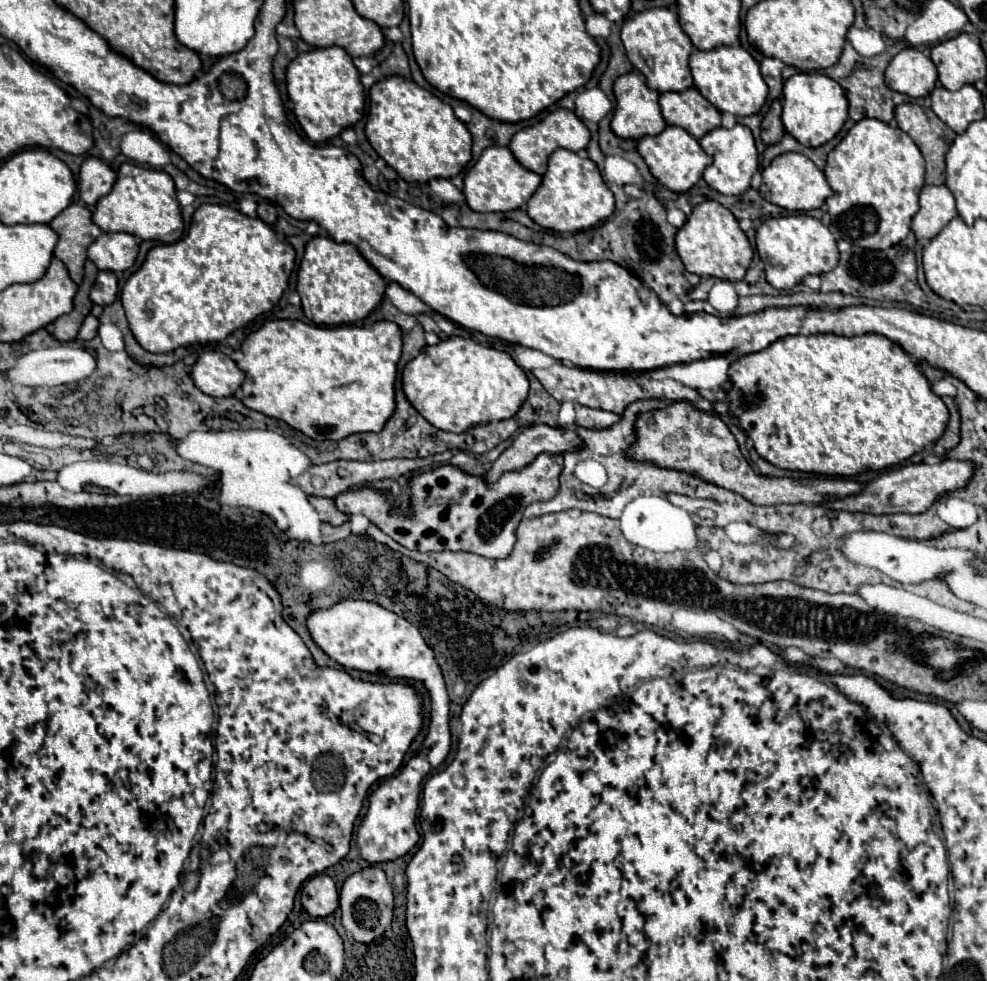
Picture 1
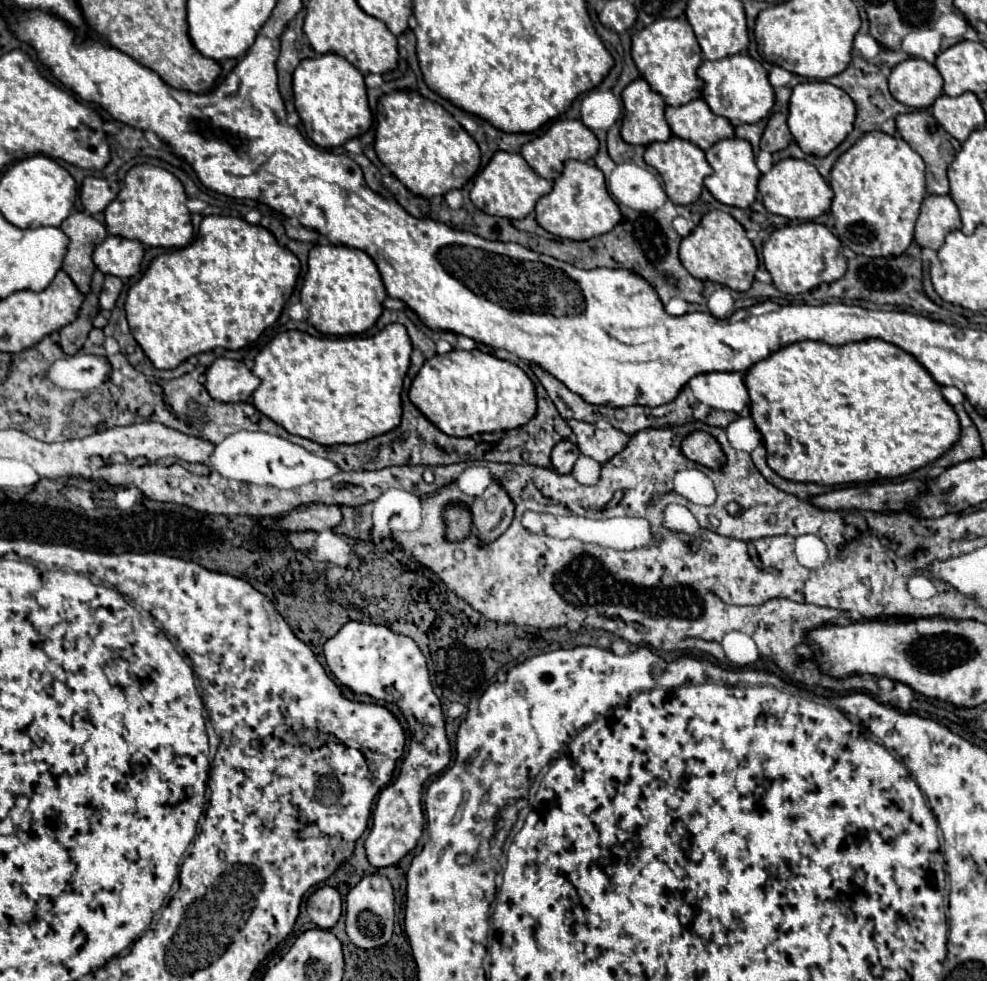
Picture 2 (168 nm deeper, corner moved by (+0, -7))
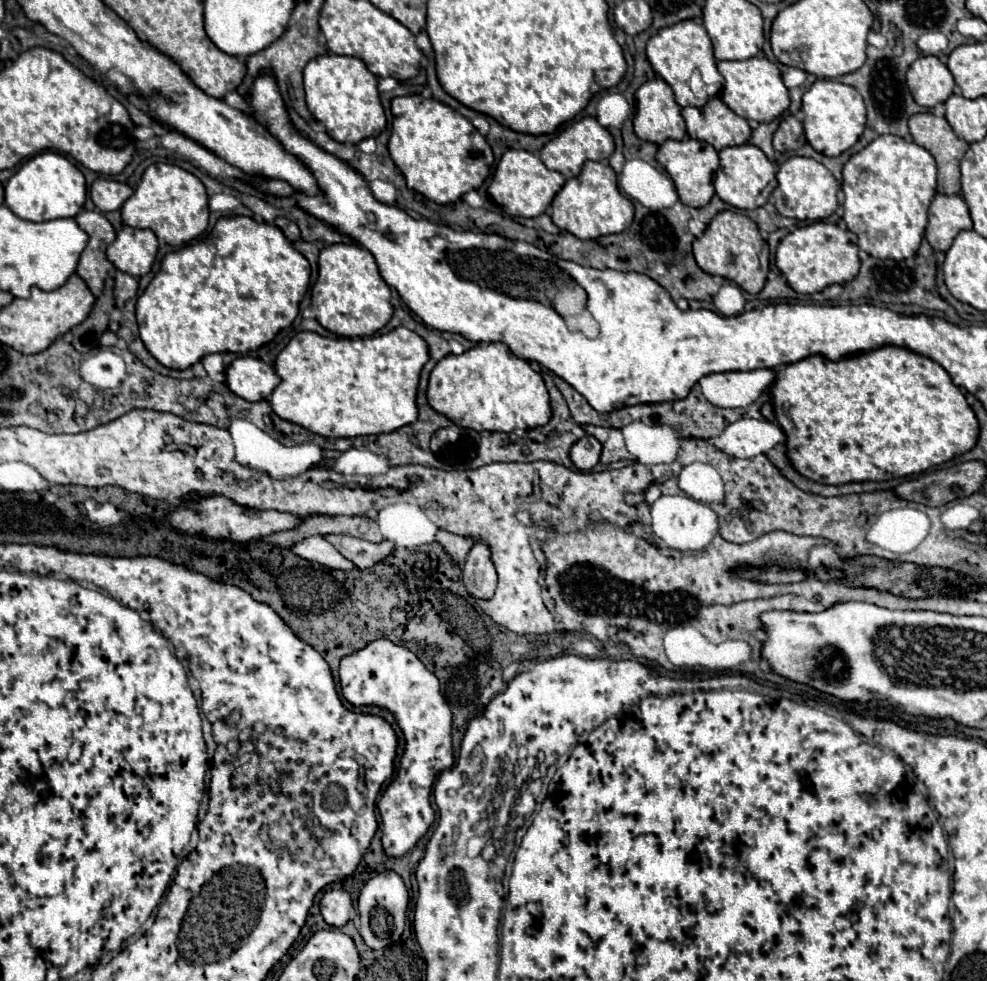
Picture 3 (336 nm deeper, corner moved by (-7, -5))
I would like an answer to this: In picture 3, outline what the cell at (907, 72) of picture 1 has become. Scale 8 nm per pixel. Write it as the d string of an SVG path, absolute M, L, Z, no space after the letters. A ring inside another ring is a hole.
M920 56L906 72L906 86L914 102L932 108L954 92L954 78L936 56Z

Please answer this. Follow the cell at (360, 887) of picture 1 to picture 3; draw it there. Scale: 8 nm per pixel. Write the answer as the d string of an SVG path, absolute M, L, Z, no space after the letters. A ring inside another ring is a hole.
M380 872L374 878L370 878L358 896L358 916L360 916L358 932L364 938L364 944L374 950L380 950L398 942L406 922L406 908L408 908L408 892L402 878L396 872Z

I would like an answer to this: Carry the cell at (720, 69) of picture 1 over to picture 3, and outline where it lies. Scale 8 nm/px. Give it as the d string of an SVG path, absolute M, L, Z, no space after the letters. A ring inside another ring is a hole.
M748 58L734 62L718 62L718 72L724 76L724 90L720 94L722 102L734 110L738 116L756 122L770 122L778 118L788 106L788 88L782 82L780 70L768 58Z

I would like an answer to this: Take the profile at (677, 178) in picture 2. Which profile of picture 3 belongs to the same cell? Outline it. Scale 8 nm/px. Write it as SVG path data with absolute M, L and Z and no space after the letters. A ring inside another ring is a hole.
M688 136L684 140L666 140L658 148L656 160L666 168L666 172L674 180L682 204L700 208L710 202L710 198L714 196L712 180L714 180L714 172L718 168L718 152L712 148L712 144L700 142L700 140L694 140Z

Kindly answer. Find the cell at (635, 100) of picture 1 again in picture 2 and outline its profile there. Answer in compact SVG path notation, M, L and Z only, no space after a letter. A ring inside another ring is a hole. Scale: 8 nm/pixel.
M637 78L623 90L625 116L621 136L627 144L651 144L671 138L671 128L665 120L665 100L651 86Z

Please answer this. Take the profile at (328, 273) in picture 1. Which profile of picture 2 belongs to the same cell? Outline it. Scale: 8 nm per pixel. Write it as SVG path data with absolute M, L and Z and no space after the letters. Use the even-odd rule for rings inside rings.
M315 244L309 252L309 272L305 276L303 288L301 288L301 304L309 310L309 324L315 326L321 334L327 336L353 336L369 330L377 318L383 312L383 300L387 298L383 280L379 276L379 270L375 262L357 248L349 246L333 246L333 244Z

